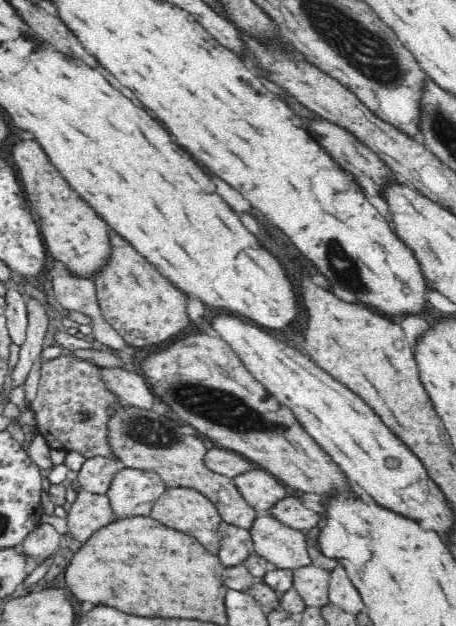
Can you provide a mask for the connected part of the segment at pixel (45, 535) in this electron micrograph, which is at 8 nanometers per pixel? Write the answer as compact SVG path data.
M42 522L25 537L18 549L26 556L30 570L58 549L59 537L53 525Z

